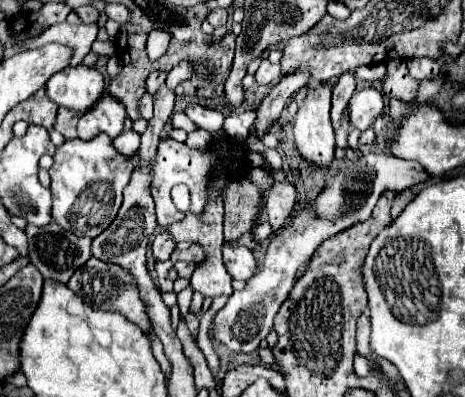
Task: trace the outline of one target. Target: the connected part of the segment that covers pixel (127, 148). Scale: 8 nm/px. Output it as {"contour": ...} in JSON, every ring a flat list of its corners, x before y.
{"contour":[[123,131,123,133,113,141,113,147,115,147,121,155,125,155,127,159,131,159,131,157,135,155,135,151,137,151,139,139,141,139,141,135,137,135,137,133,133,133,133,131]]}

